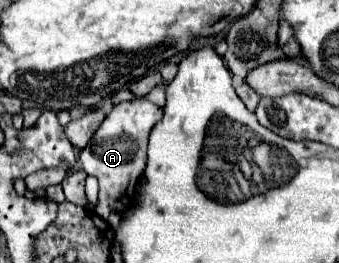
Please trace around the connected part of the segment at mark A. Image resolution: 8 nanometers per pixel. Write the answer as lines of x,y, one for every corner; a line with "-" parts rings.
121,102
111,110
111,114
107,114
91,142
79,152
83,170
99,180
99,202
95,206
95,212
103,220
107,220
111,212
125,210
123,202
129,204
129,196
135,196
137,182
147,162
147,138
153,126
161,120
161,116
163,110
151,102

